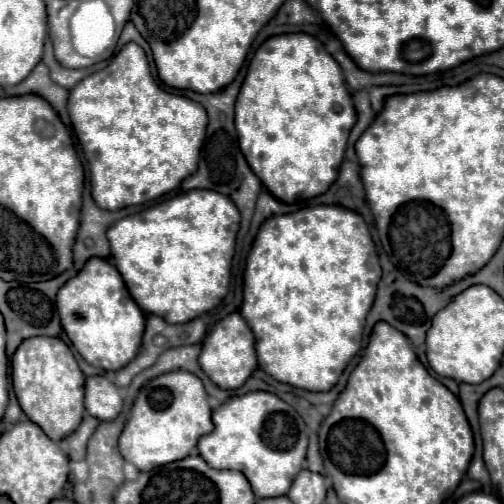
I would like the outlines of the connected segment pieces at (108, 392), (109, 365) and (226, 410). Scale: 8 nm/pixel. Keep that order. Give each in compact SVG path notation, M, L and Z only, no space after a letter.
M94 375L86 379L86 411L100 419L112 421L122 411L122 397L118 387L104 375Z
M100 257L88 259L84 269L60 287L56 307L62 329L66 331L73 349L82 355L86 363L104 371L116 371L134 359L142 341L146 319L128 289L124 289L124 281L110 261Z
M250 391L246 395L230 397L226 403L216 407L212 411L212 423L214 429L200 437L198 441L198 453L200 457L212 467L212 469L236 469L246 475L246 479L252 485L252 491L256 497L278 497L286 495L296 473L302 471L304 459L306 459L306 447L308 447L308 435L306 425L298 411L284 403L280 397L268 391Z

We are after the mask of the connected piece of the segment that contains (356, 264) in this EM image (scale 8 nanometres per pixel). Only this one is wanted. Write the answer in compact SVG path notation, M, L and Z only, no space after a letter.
M318 205L266 219L246 259L244 299L240 307L240 315L256 339L258 367L276 381L300 389L332 389L348 361L360 351L366 313L372 307L380 275L382 269L372 237L366 221L356 211L340 205Z

